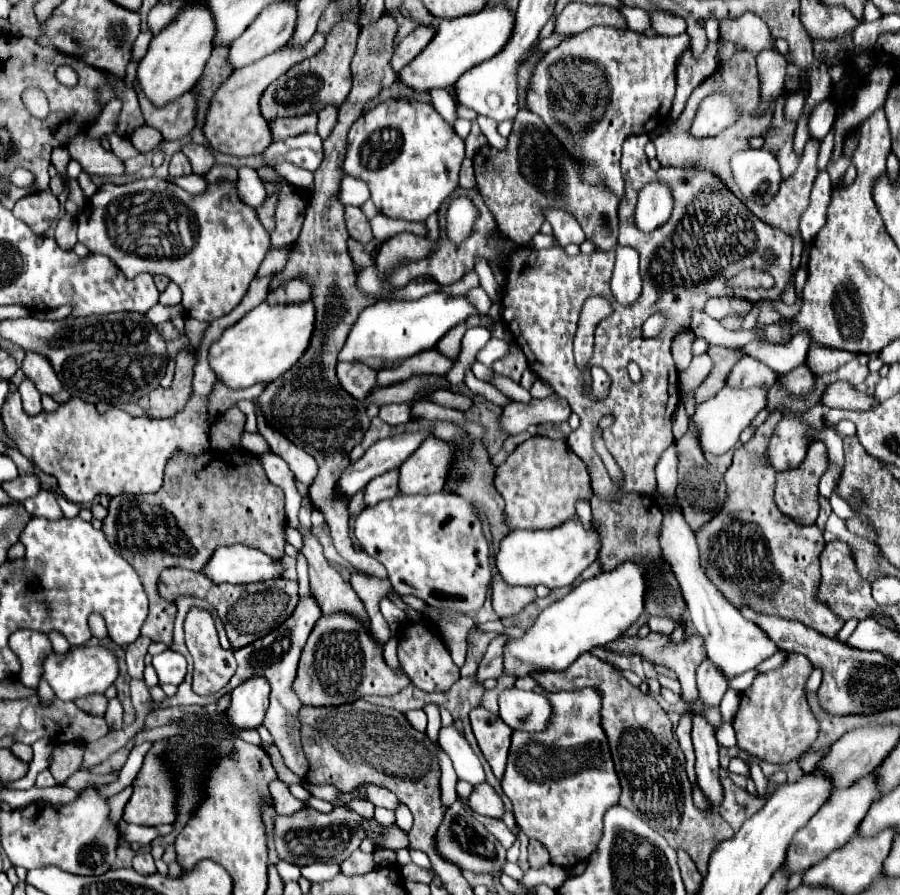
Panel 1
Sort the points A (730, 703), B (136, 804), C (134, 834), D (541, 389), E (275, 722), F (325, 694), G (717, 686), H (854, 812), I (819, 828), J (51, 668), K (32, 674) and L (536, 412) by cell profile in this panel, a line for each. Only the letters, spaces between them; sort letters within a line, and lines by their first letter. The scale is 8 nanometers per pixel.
A
B
C
D
E
F
G
H I
J
K
L

